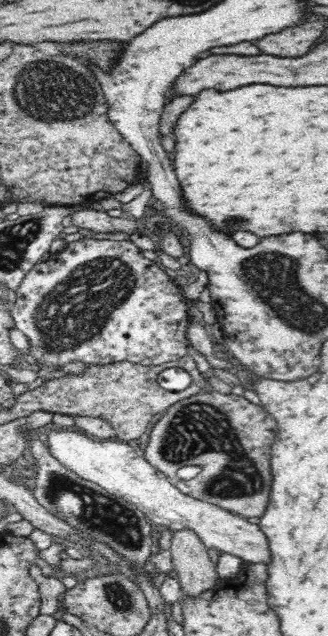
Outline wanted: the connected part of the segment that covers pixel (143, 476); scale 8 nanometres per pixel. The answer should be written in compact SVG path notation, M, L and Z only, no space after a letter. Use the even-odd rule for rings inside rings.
M66 428L59 431L49 429L45 433L49 453L61 465L79 477L103 487L108 493L131 503L152 524L173 532L191 529L208 549L215 548L222 553L235 555L247 563L269 564L272 561L269 540L258 525L253 525L226 509L182 493L169 482L163 472L155 469L144 455L139 454L131 442L118 441L116 438L95 441L83 431Z

